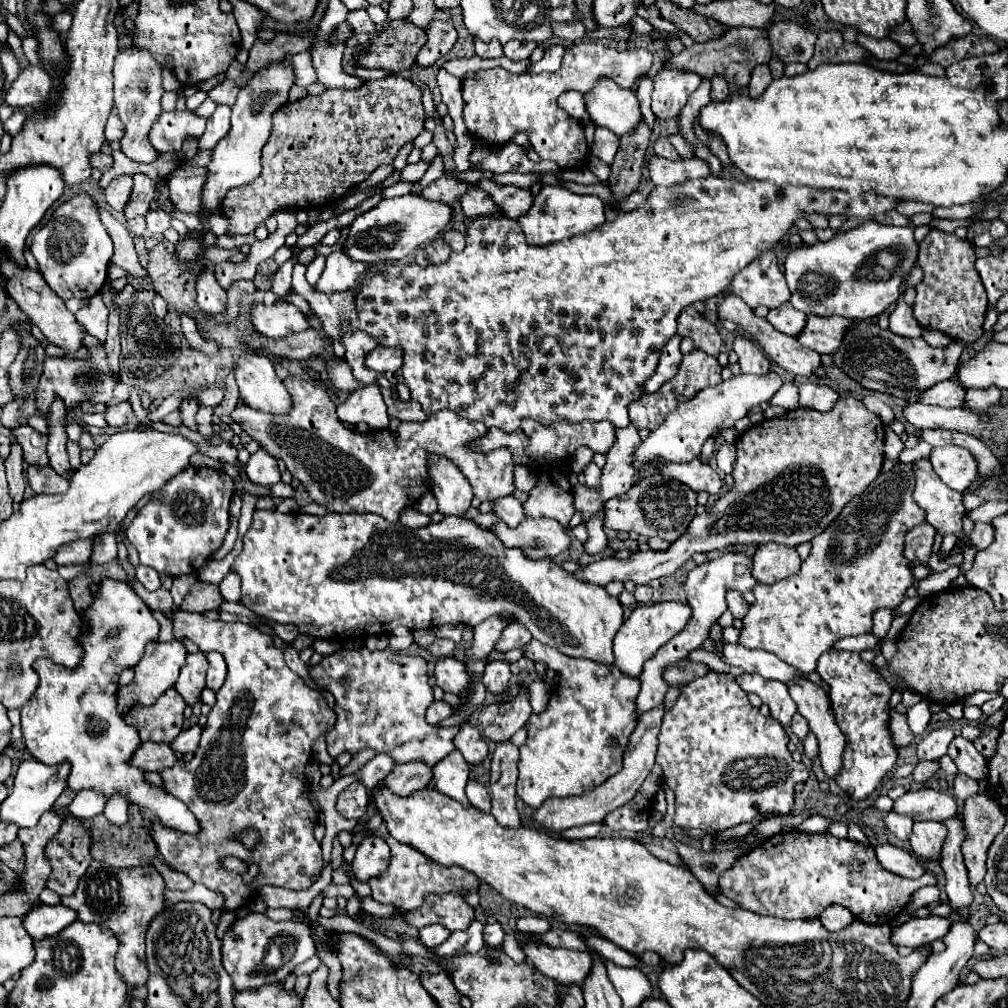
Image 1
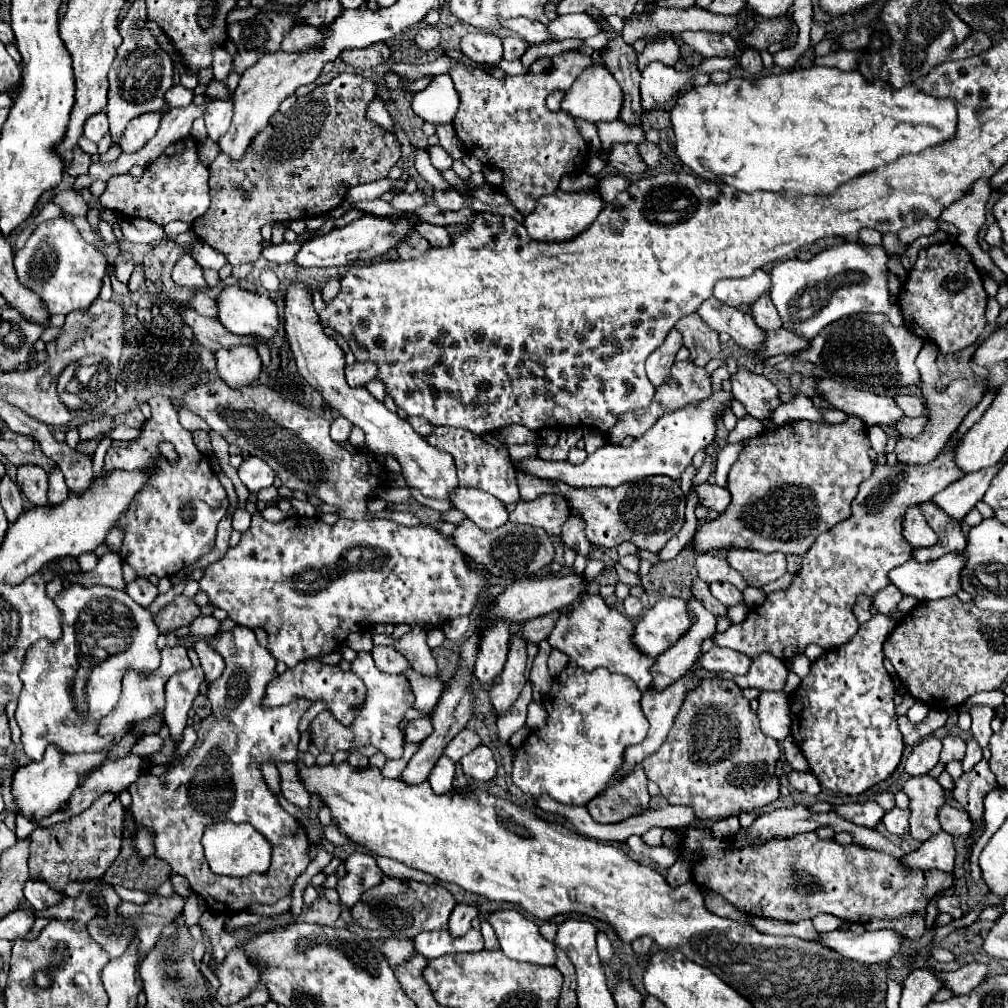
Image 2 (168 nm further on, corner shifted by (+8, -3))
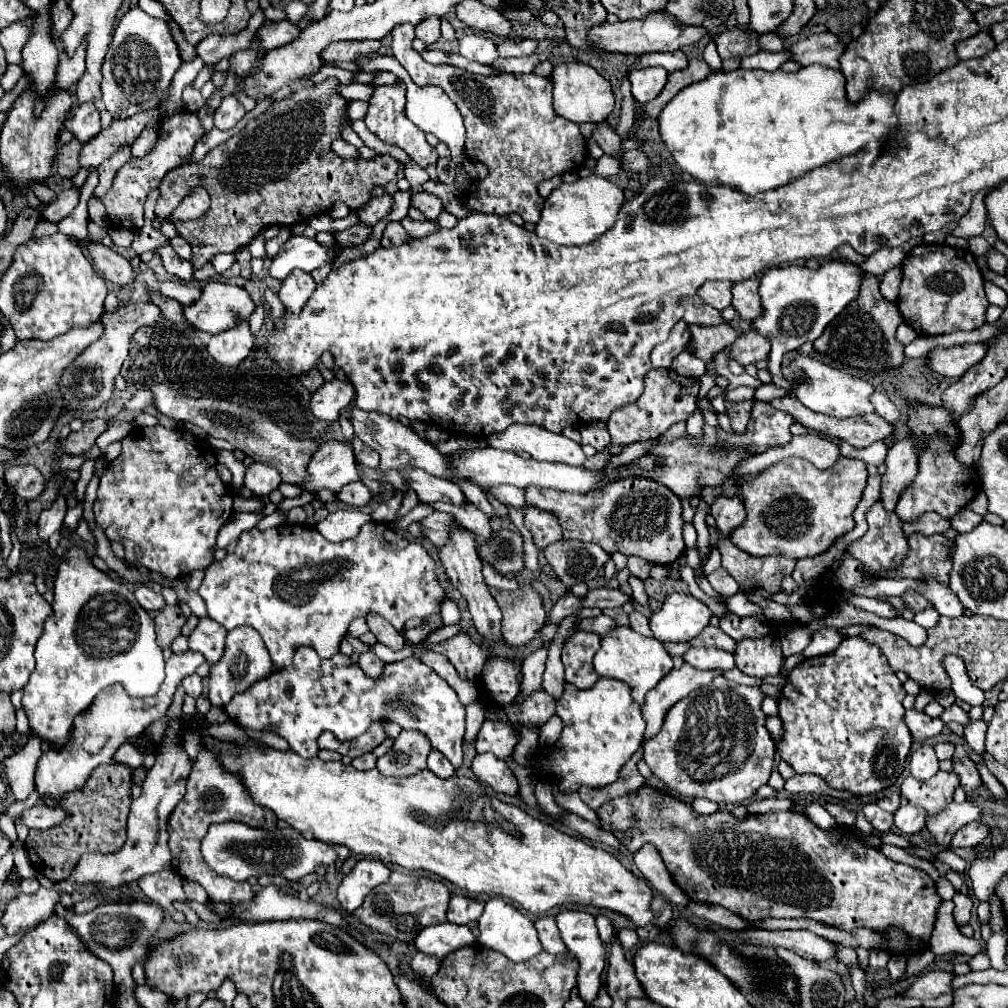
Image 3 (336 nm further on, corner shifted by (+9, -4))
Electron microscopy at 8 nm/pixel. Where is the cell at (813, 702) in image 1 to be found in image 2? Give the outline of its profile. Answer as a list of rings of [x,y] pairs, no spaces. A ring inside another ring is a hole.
[[[759,654],[753,658],[753,664],[749,668],[747,676],[735,676],[733,680],[741,688],[759,688],[759,690],[773,690],[773,692],[783,692],[783,686],[787,682],[789,668],[777,660],[771,654]]]

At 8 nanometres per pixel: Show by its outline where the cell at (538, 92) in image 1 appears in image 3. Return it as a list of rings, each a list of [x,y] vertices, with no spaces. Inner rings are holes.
[[[396,25],[392,35],[392,51],[394,57],[400,61],[400,65],[410,73],[412,81],[416,85],[438,85],[446,91],[446,95],[452,99],[452,103],[458,107],[458,111],[464,117],[466,125],[466,155],[470,159],[480,161],[488,167],[488,177],[480,183],[472,184],[469,193],[465,196],[464,207],[472,213],[496,213],[496,215],[510,215],[518,213],[528,223],[538,223],[544,199],[538,193],[538,183],[544,179],[550,179],[554,175],[562,175],[566,171],[576,171],[588,157],[584,137],[576,123],[566,121],[564,117],[558,117],[552,109],[552,81],[540,75],[474,75],[458,67],[450,65],[432,65],[426,63],[420,53],[412,49],[414,25]]]

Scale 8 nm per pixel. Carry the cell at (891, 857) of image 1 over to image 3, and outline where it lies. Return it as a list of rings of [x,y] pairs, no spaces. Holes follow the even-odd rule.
[[[968,801],[950,803],[948,809],[940,811],[934,817],[928,817],[926,825],[932,827],[932,835],[940,845],[948,845],[960,827],[964,827],[970,821],[978,821],[980,815],[982,815],[982,809]]]

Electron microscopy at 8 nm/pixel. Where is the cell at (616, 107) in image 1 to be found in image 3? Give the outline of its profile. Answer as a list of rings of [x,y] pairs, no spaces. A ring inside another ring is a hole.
[[[560,63],[560,65],[554,67],[550,81],[552,81],[552,87],[554,87],[552,89],[552,93],[554,93],[552,107],[560,117],[564,117],[568,121],[576,121],[578,125],[586,123],[586,121],[600,123],[614,109],[614,93],[612,93],[610,83],[590,65]]]

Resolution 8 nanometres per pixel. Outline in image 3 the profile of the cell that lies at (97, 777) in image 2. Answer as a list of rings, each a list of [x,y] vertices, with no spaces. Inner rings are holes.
[[[38,803],[36,807],[22,811],[22,813],[14,819],[14,823],[16,823],[16,825],[22,823],[22,825],[26,825],[28,829],[50,829],[50,827],[62,823],[64,817],[66,817],[66,813],[64,813],[62,809],[50,809],[50,807],[46,807],[44,803]]]

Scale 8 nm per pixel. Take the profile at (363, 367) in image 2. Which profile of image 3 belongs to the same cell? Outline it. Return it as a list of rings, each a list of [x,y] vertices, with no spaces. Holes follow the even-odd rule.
[[[326,381],[310,399],[310,411],[318,421],[334,423],[338,421],[340,409],[344,409],[354,397],[354,387],[350,381]]]

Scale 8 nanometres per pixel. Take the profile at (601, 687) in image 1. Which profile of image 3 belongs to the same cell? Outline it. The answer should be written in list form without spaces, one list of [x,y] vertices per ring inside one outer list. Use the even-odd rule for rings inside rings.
[[[598,679],[592,689],[566,685],[558,701],[556,715],[564,721],[564,731],[554,747],[540,751],[540,769],[560,779],[564,793],[578,791],[580,785],[604,787],[618,779],[622,765],[640,749],[646,721],[640,705],[632,699],[630,687],[616,679]]]

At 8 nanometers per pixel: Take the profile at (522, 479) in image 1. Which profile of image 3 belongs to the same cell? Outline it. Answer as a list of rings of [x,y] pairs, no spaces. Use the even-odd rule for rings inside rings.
[[[628,477],[612,481],[594,493],[558,493],[556,489],[526,489],[526,505],[552,511],[562,525],[562,539],[578,539],[600,545],[606,553],[620,551],[630,557],[636,555],[648,563],[668,565],[684,555],[682,539],[682,503],[664,485],[644,479]]]

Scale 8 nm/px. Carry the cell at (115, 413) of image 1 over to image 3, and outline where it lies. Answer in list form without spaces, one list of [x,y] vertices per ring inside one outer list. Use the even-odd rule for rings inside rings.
[[[92,419],[92,421],[86,421],[82,431],[76,431],[76,433],[70,433],[66,439],[60,441],[60,449],[68,455],[82,455],[86,453],[98,439],[100,433],[104,433],[108,427],[108,423],[104,419]]]

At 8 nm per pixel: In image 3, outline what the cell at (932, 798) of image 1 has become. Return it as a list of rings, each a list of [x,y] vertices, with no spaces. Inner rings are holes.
[[[974,821],[974,823],[964,825],[964,827],[954,835],[954,839],[952,839],[950,845],[952,845],[952,849],[956,849],[956,847],[974,847],[974,845],[982,843],[982,841],[988,837],[988,833],[990,833],[990,829],[988,829],[984,823]]]

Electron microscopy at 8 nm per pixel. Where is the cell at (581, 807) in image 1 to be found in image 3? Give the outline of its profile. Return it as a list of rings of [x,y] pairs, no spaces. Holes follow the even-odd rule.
[[[684,663],[680,669],[672,669],[648,695],[646,703],[642,705],[642,713],[646,719],[646,739],[654,737],[664,721],[666,711],[686,697],[690,691],[708,685],[714,677],[718,677],[722,671],[700,671],[692,665]]]

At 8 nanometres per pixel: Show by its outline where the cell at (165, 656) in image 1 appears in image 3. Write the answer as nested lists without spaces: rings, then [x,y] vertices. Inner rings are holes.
[[[194,651],[172,655],[166,661],[166,679],[154,697],[134,699],[120,685],[112,685],[110,689],[104,689],[94,699],[94,705],[90,705],[90,709],[86,709],[82,717],[76,717],[76,729],[70,741],[60,751],[48,749],[42,753],[36,767],[36,789],[40,797],[44,799],[46,795],[50,795],[54,799],[60,799],[66,793],[80,789],[98,765],[112,763],[112,755],[122,743],[126,743],[130,737],[140,735],[148,725],[152,725],[156,719],[162,719],[166,715],[166,709],[174,699],[176,687],[182,683],[184,677],[192,675],[202,663],[204,657]]]

